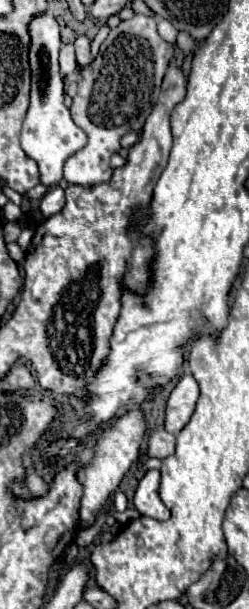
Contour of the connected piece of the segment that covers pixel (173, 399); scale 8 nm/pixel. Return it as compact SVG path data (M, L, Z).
M190 373L182 375L178 379L176 387L172 389L172 393L168 397L168 403L166 403L164 427L166 427L168 433L178 435L180 429L188 423L198 395L200 395L200 391L198 391L198 385L196 385L194 377Z

